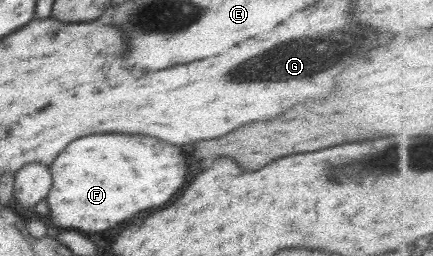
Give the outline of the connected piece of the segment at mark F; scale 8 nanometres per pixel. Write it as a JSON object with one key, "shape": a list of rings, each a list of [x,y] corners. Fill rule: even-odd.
{"shape":[[[89,135],[71,141],[61,155],[57,155],[48,166],[51,173],[51,188],[45,196],[49,216],[47,219],[57,228],[81,229],[89,233],[105,231],[131,215],[149,207],[163,207],[171,195],[183,187],[187,173],[187,159],[179,147],[143,137],[143,135]]]}

